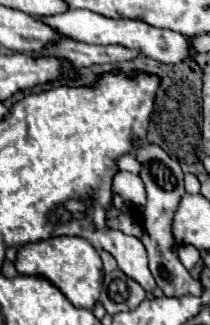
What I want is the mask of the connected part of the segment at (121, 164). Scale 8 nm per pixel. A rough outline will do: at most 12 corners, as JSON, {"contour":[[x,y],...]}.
{"contour":[[132,154],[116,158],[120,170],[140,172],[140,164]]}

